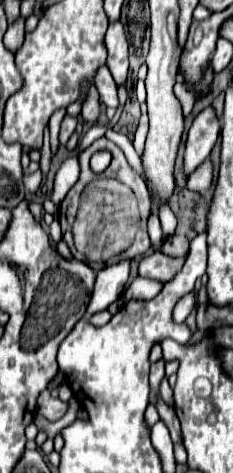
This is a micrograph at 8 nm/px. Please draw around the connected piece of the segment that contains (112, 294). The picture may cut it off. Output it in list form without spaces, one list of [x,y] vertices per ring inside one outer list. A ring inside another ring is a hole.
[[[121,261],[117,265],[101,269],[95,277],[95,289],[87,305],[87,317],[105,311],[113,301],[117,301],[125,289],[127,279],[129,279],[129,261]]]

